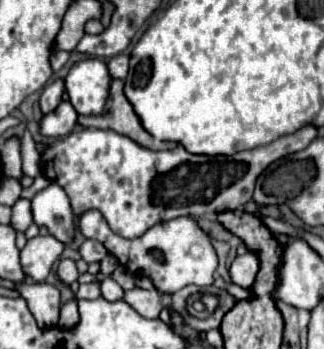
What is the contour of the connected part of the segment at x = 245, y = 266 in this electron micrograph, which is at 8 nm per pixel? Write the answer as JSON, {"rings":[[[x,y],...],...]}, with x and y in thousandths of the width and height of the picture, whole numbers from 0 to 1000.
{"rings":[[[759,722],[753,734],[728,734],[710,762],[710,802],[747,825],[772,825],[796,785],[796,734],[784,722]]]}

